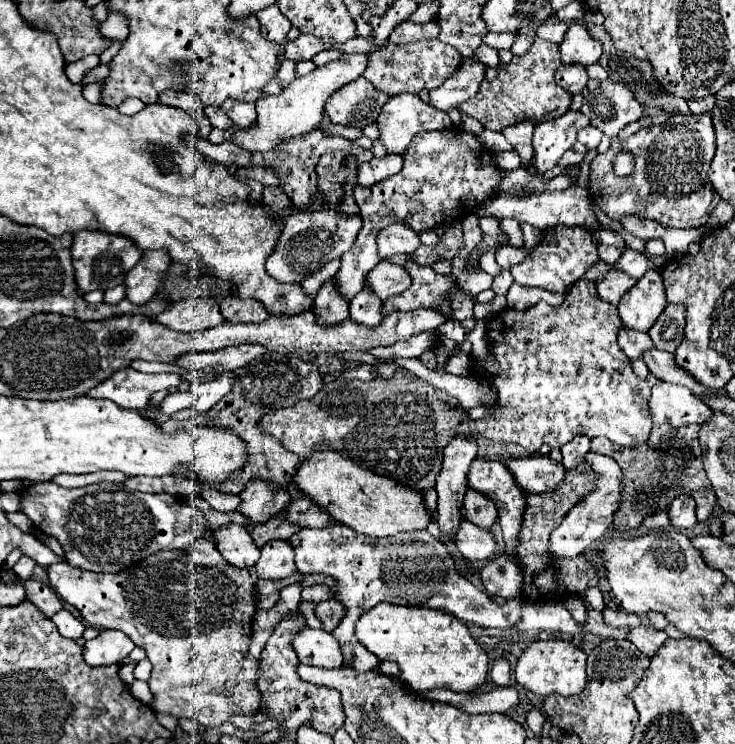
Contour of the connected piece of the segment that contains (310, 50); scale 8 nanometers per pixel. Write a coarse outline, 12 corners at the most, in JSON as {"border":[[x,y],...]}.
{"border":[[311,36],[281,46],[281,56],[293,62],[311,60],[327,46]]}

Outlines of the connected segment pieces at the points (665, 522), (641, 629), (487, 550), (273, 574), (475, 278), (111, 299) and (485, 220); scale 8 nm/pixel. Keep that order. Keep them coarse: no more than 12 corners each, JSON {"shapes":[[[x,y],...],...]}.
{"shapes":[[[657,512],[643,520],[647,530],[665,530],[667,512]],[[637,626],[627,632],[627,640],[649,656],[669,636],[663,630]],[[471,522],[455,534],[465,560],[489,560],[495,554],[491,532]],[[267,542],[255,570],[259,578],[295,574],[289,542]],[[483,270],[463,274],[463,290],[477,296],[491,288],[493,276]],[[123,284],[107,290],[103,302],[117,304],[125,298]],[[482,217],[479,226],[485,234],[497,235],[503,242],[509,236],[500,229],[499,221]]]}

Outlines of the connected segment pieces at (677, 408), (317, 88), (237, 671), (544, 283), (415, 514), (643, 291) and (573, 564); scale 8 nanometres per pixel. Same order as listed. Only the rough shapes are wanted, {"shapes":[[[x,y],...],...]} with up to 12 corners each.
{"shapes":[[[653,386],[653,438],[675,426],[703,424],[713,414],[691,390]],[[345,54],[257,100],[257,122],[233,136],[265,152],[311,132],[335,90],[365,72]],[[211,538],[131,572],[49,566],[147,652],[153,706],[257,714],[249,570]],[[581,226],[543,230],[515,282],[565,294],[597,262]],[[325,446],[291,484],[381,538],[433,522],[423,494]],[[651,270],[617,308],[623,328],[649,332],[665,306],[663,278]],[[563,482],[525,498],[521,600],[563,602],[599,584],[591,560],[555,558]]]}

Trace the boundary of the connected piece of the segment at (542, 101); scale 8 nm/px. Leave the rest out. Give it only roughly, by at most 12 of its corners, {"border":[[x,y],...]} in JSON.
{"border":[[535,36],[459,110],[489,130],[539,122],[573,98],[553,80],[559,44]]}

